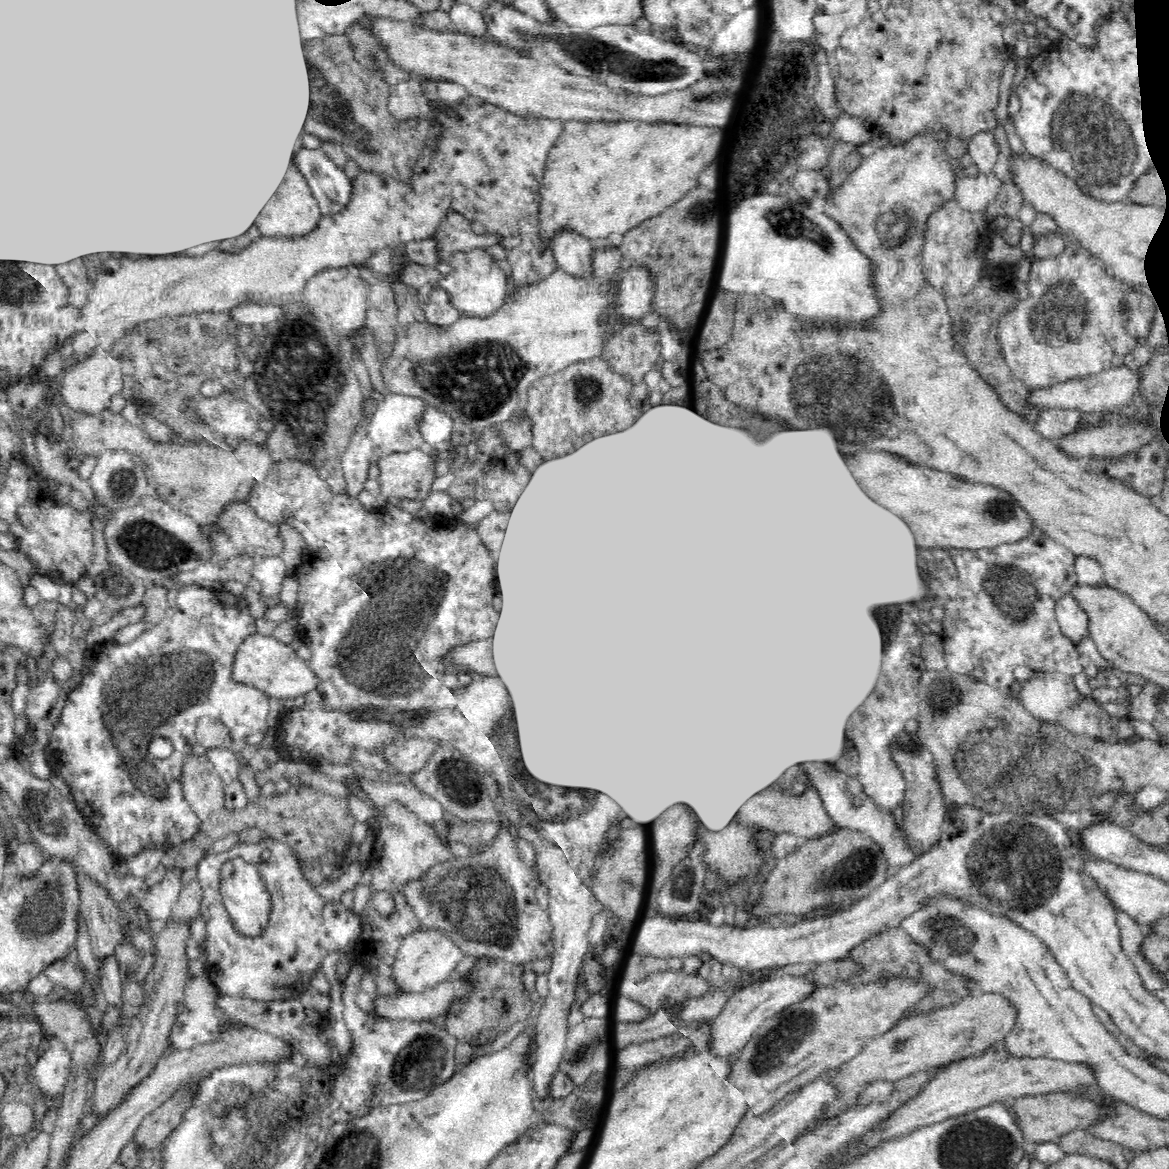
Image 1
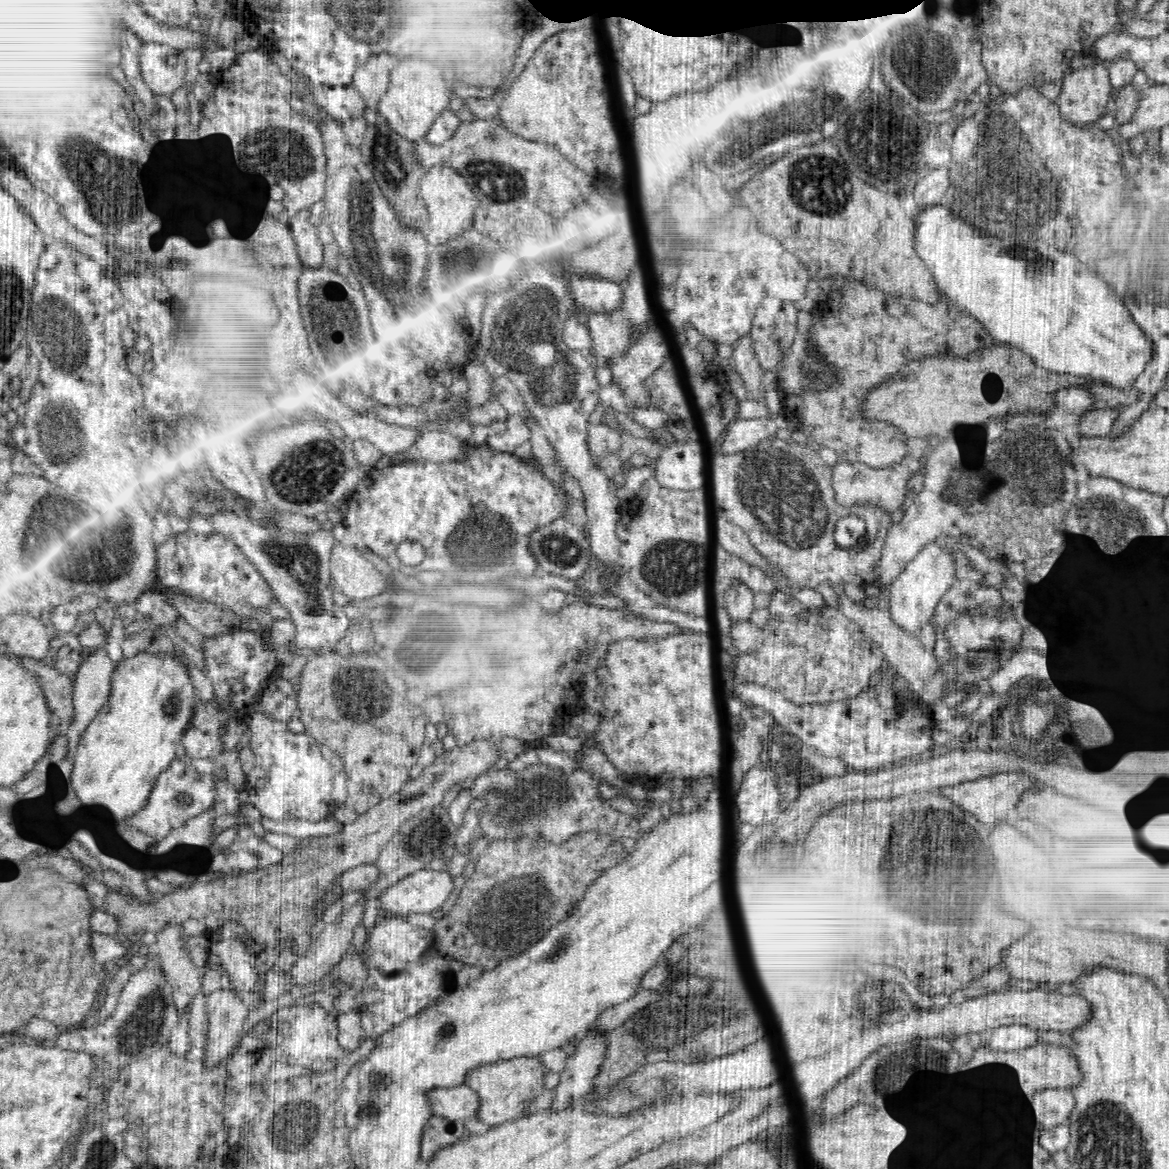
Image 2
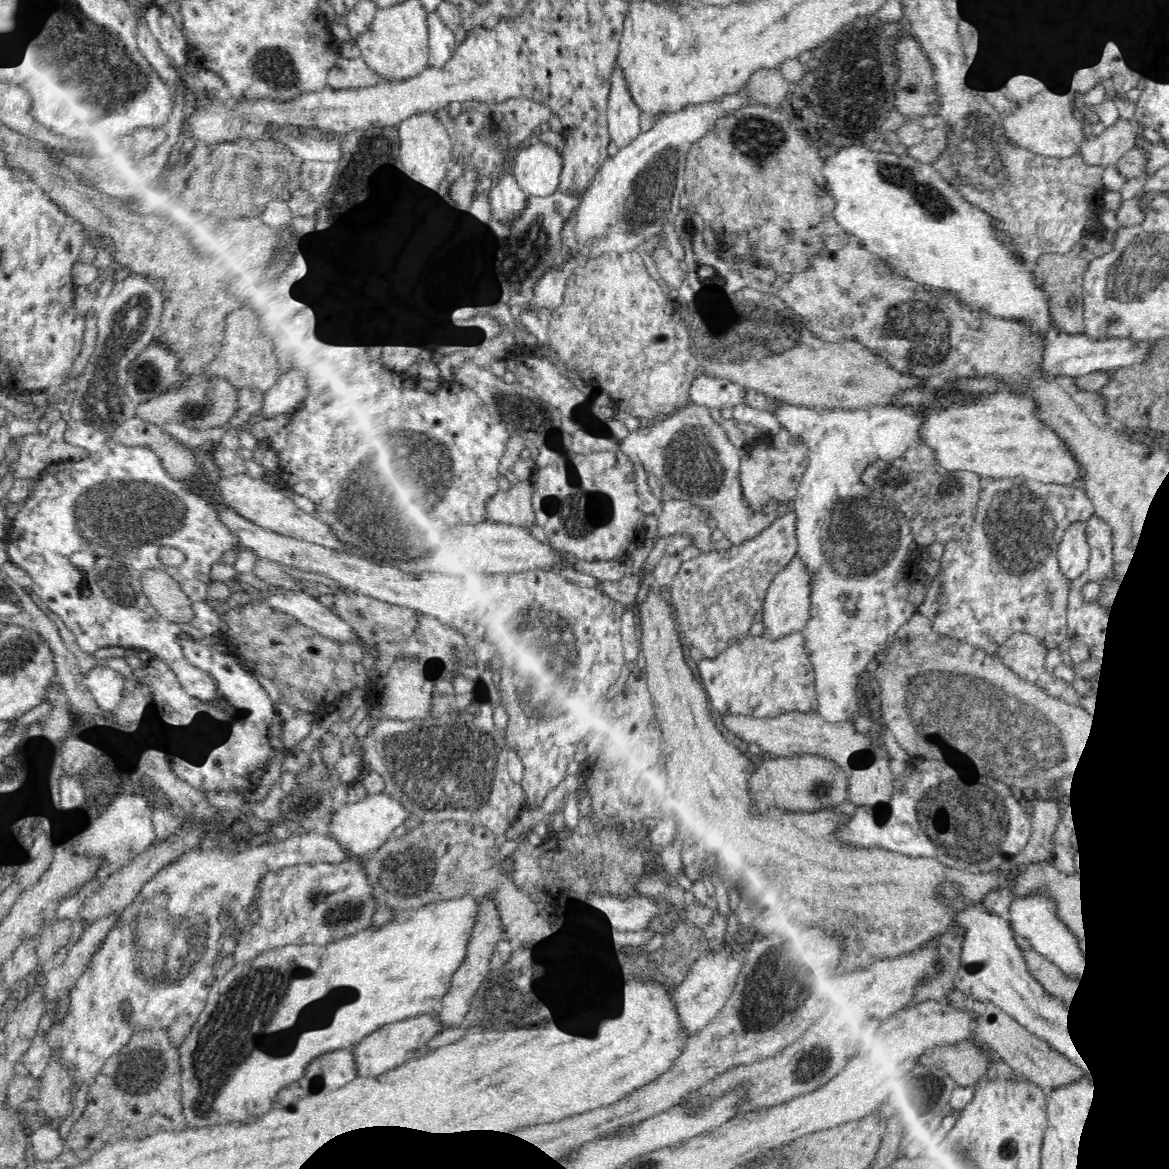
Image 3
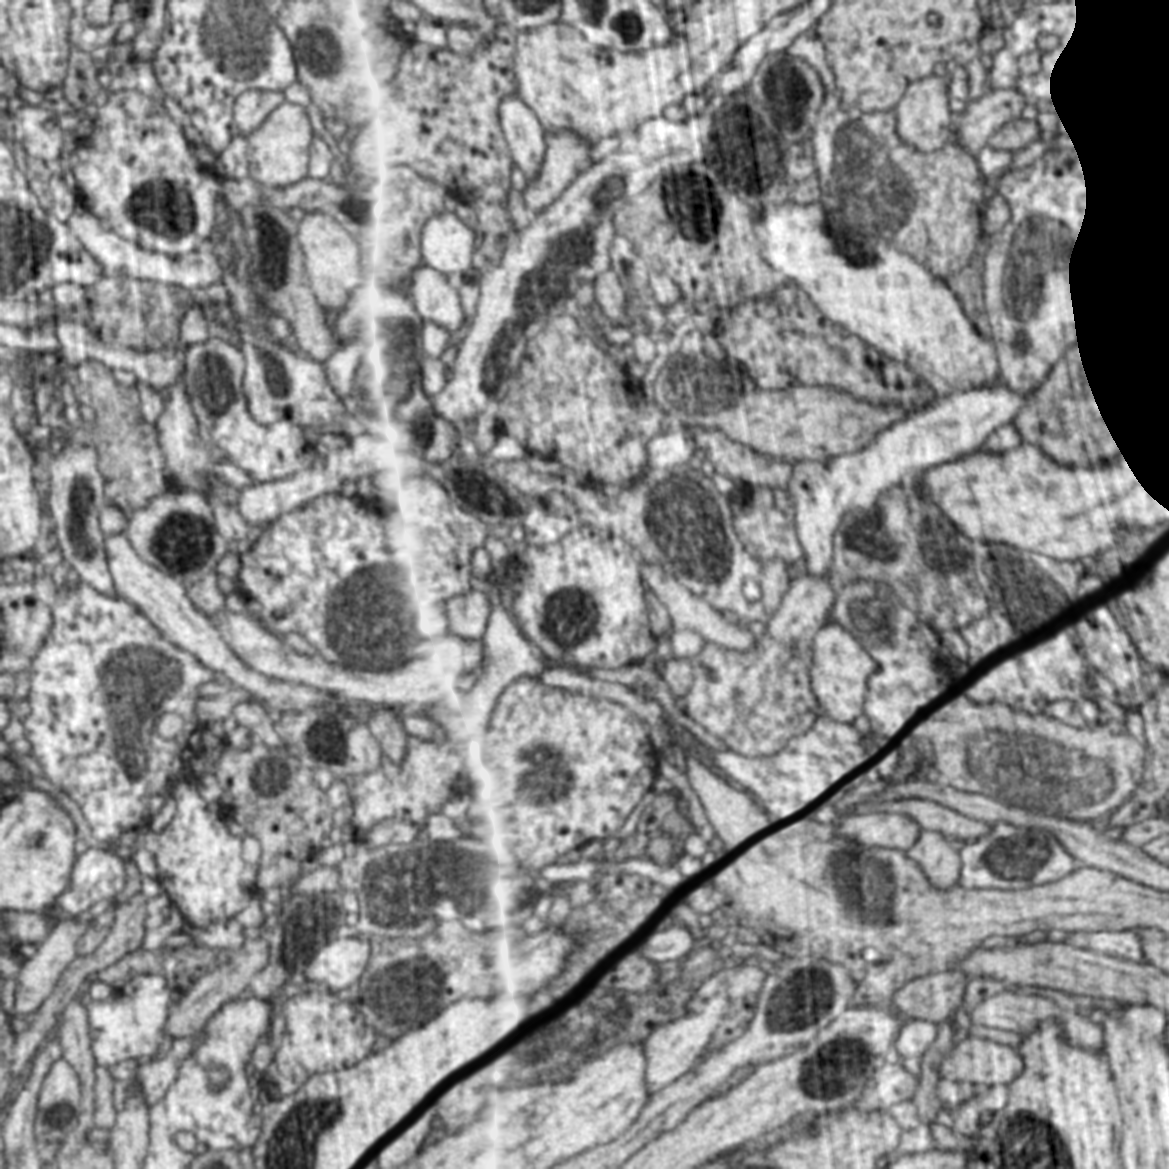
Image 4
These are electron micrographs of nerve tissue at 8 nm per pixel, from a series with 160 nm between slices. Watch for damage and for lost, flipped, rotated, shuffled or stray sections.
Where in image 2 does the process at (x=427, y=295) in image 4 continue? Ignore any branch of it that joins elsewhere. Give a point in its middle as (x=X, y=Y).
(x=603, y=297)

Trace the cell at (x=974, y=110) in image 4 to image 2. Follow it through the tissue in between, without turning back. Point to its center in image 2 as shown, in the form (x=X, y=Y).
(x=1160, y=106)

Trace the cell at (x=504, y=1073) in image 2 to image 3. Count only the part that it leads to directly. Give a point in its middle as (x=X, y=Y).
(x=389, y=1046)

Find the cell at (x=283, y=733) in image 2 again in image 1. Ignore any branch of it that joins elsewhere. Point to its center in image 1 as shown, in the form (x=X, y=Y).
(x=305, y=927)

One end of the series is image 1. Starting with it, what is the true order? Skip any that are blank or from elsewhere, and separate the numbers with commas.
1, 3, 4, 2

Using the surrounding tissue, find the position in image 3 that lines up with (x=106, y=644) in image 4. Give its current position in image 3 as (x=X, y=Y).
(x=102, y=485)

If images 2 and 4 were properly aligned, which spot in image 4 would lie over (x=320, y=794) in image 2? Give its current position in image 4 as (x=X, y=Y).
(x=227, y=868)

